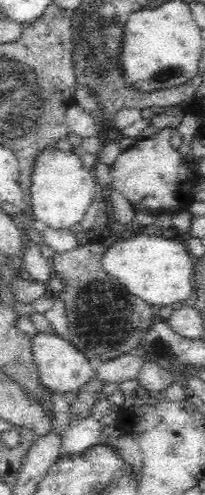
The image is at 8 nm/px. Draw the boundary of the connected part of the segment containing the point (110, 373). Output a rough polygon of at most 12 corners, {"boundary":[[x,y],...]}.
{"boundary":[[136,351],[106,360],[97,379],[121,383],[136,379],[144,360]]}

